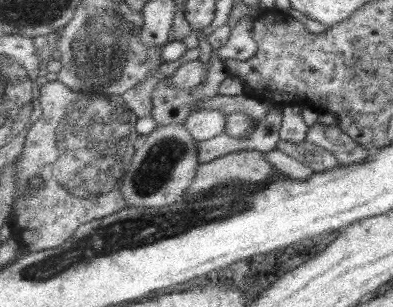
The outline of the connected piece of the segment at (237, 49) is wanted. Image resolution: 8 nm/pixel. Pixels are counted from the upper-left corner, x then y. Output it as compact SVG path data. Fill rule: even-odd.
M242 17L233 28L228 44L213 52L216 56L226 59L248 60L258 53L258 42L252 38L252 25L255 17Z

